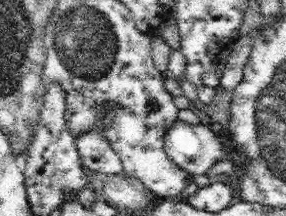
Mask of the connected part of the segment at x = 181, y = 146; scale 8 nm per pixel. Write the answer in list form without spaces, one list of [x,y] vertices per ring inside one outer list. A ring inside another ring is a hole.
[[[177,119],[165,133],[165,154],[192,176],[205,174],[218,160],[226,158],[221,138],[209,125],[197,125]]]

